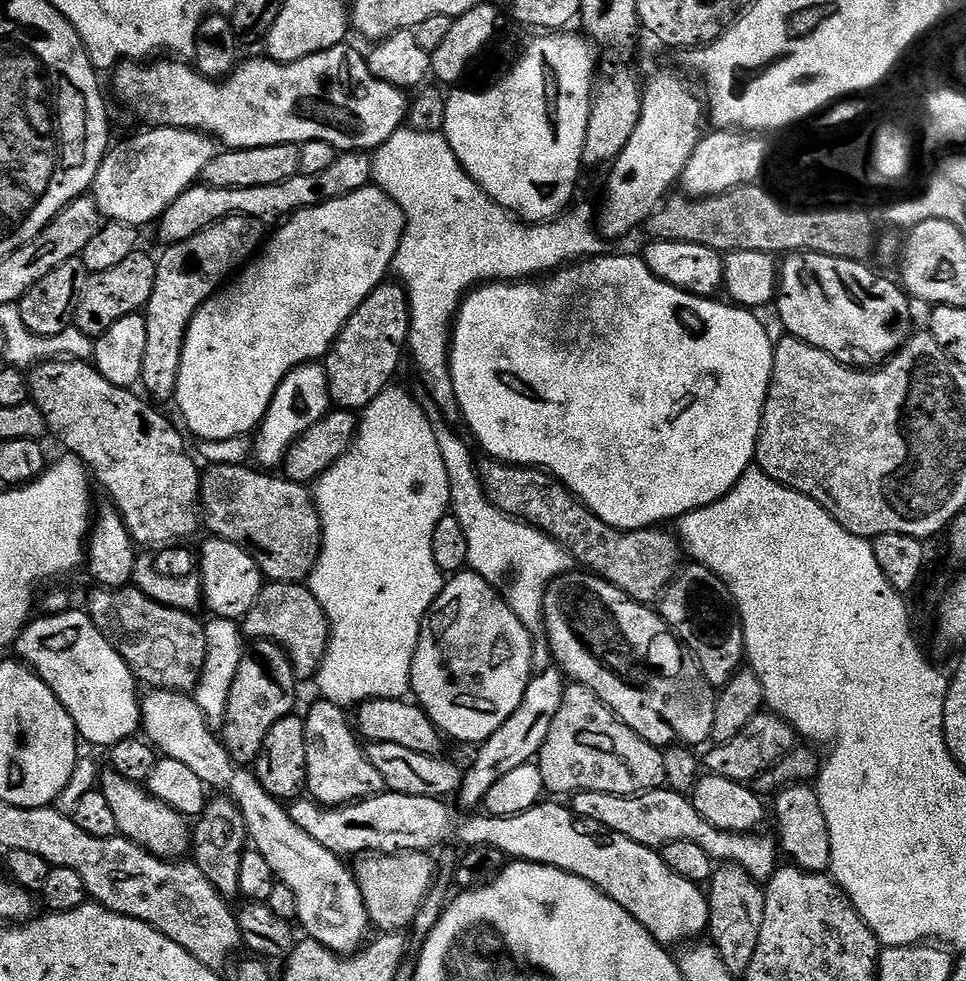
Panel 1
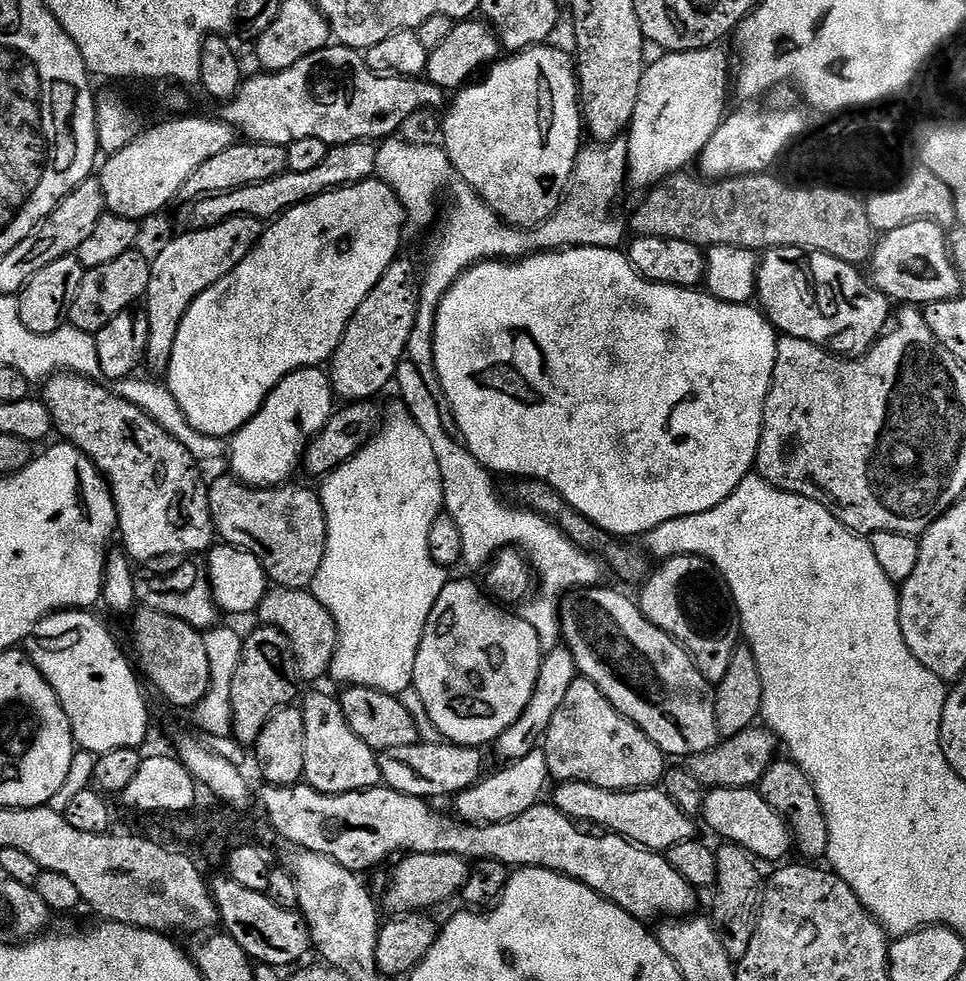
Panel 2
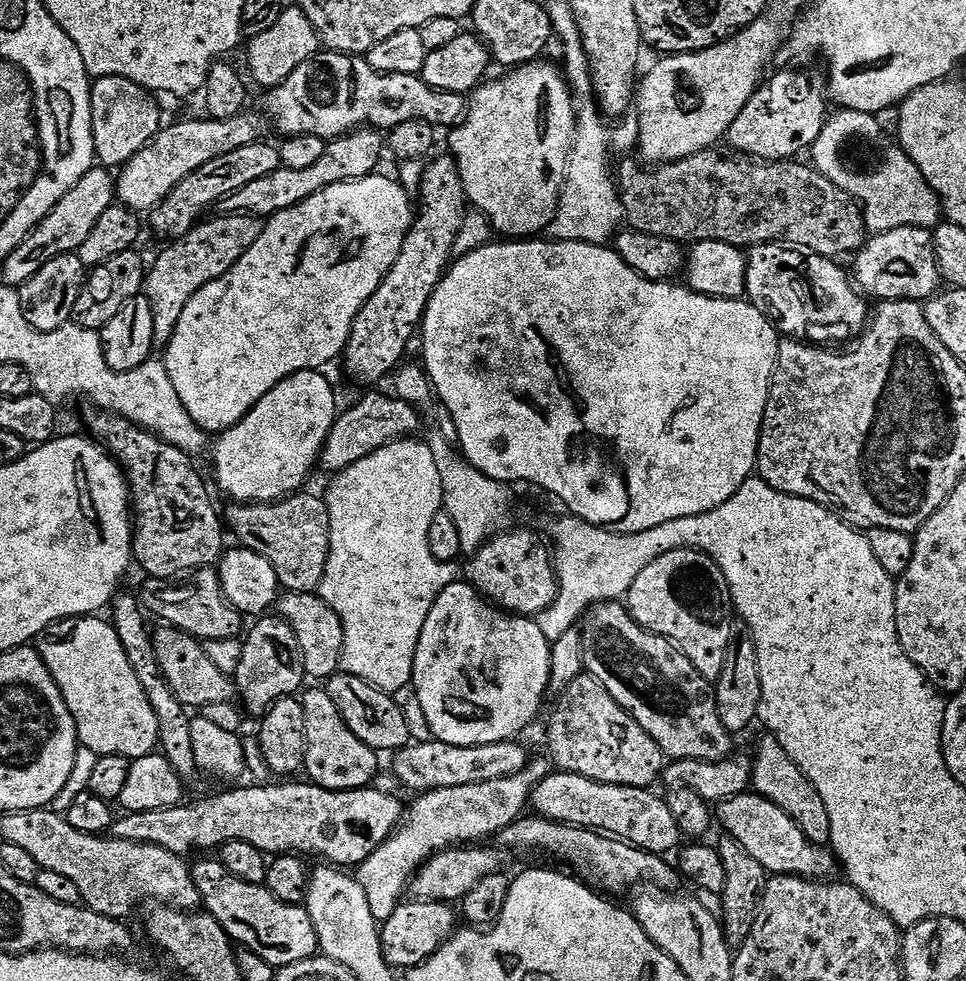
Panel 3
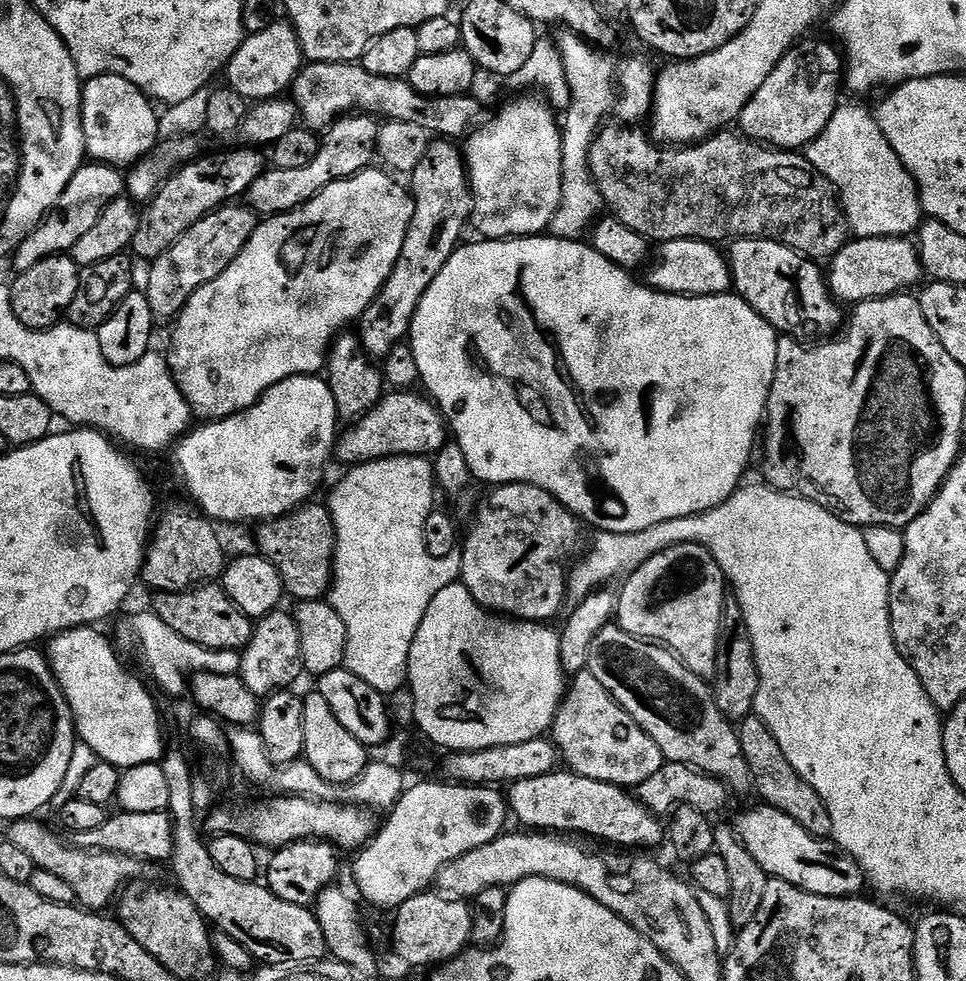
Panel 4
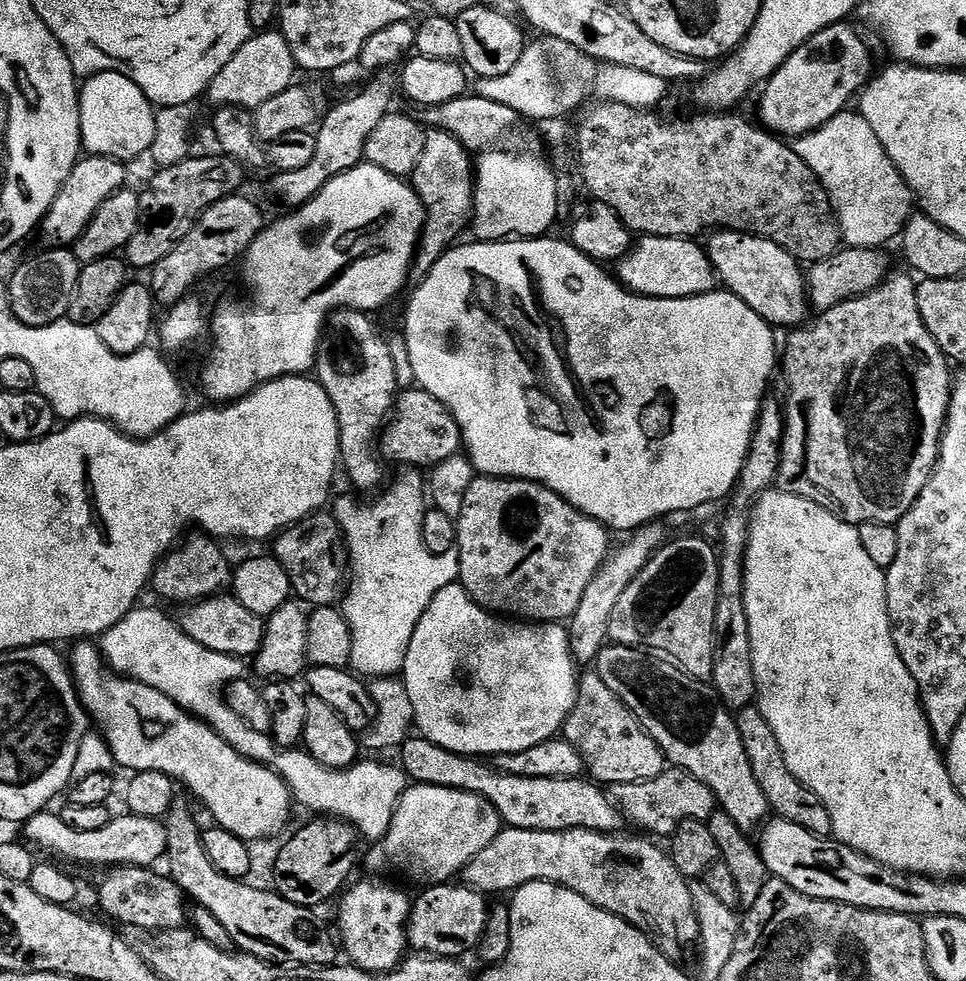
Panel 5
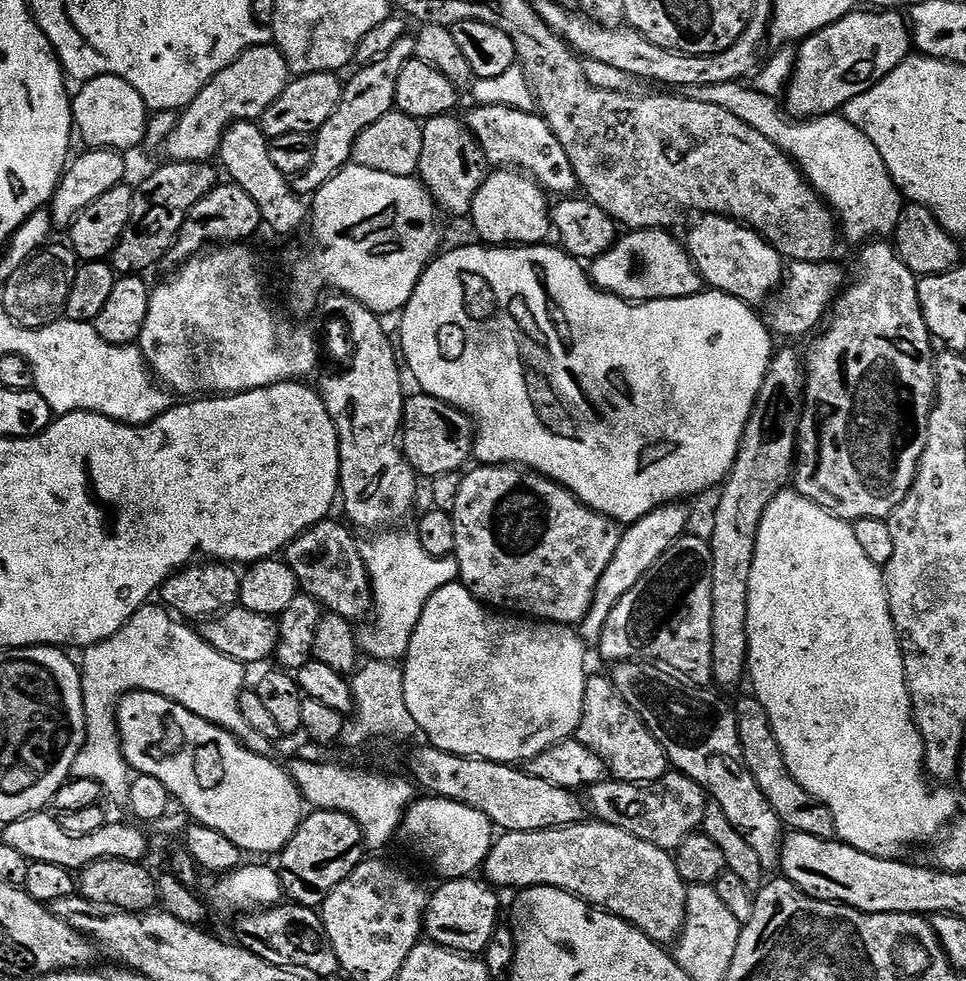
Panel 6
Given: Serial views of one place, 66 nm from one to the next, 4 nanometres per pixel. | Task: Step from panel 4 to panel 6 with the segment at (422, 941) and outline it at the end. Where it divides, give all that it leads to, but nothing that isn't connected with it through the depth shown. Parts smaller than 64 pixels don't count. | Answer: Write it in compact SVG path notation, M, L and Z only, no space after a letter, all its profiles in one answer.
M466 876L457 880L445 880L437 892L433 891L429 895L428 909L424 915L424 932L431 943L465 953L472 958L484 953L501 923L501 893L493 885L478 879Z

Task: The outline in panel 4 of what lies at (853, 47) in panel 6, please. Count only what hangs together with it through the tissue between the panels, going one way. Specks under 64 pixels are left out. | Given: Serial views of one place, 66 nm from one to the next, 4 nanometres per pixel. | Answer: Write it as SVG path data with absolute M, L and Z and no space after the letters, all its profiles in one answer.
M805 39L791 52L785 54L784 60L778 62L778 66L774 66L774 74L770 74L770 78L762 82L758 94L754 94L754 98L750 98L750 102L742 110L738 128L748 139L777 150L804 150L826 130L842 100L840 88L842 92L842 85L846 80L846 60L841 49L831 39L828 39L829 41L812 39Z

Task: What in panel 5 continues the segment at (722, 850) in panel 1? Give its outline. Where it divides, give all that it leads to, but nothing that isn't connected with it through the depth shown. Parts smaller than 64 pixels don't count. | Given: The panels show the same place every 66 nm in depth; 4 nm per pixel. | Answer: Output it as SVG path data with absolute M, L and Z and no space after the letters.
M416 734L407 739L399 746L399 767L404 769L409 781L426 786L450 787L454 790L466 791L470 794L480 795L486 801L497 808L503 823L510 828L525 828L526 830L542 830L543 832L565 832L575 828L585 828L591 832L602 832L605 834L616 834L625 827L626 821L620 811L608 800L605 789L601 785L588 778L577 778L574 780L555 780L554 778L518 778L517 776L505 776L495 767L481 762L476 758L460 756L457 752L446 750L434 742L424 739Z

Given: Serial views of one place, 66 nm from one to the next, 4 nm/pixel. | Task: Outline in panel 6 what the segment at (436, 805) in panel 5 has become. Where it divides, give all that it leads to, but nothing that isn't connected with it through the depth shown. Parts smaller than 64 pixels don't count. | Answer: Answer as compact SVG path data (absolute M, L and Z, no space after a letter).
M424 796L413 801L402 830L443 881L475 875L483 867L496 838L495 827L486 814L464 803L437 796Z

